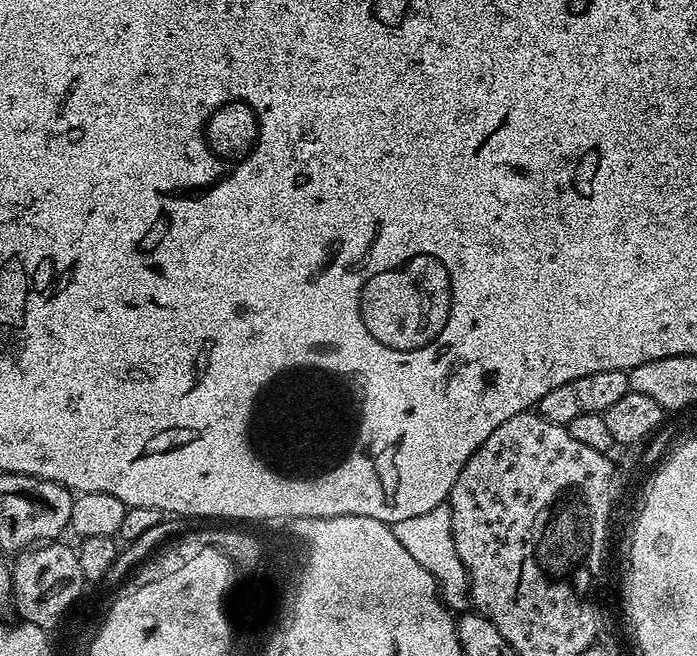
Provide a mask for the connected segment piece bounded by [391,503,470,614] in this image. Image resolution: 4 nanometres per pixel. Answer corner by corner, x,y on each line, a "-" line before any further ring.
447,503
434,506
427,514
418,514
415,518
402,518
402,522
391,525
394,538
402,542
402,547
413,556
418,566
424,567
436,580
440,589
440,599
453,613
460,614
470,604
470,581
468,572
462,566
462,558
458,558
458,550
454,550
452,537
452,511

